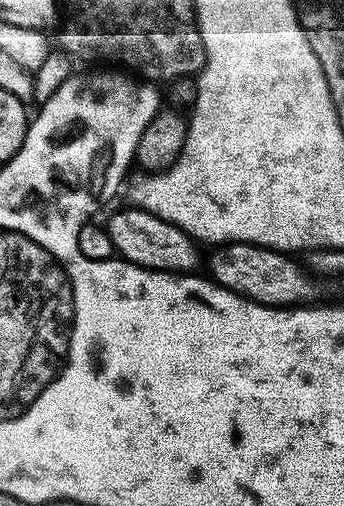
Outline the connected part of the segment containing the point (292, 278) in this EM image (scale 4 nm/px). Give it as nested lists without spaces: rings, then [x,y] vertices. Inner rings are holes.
[[[230,242],[220,248],[214,249],[212,251],[214,254],[207,258],[207,266],[209,262],[209,270],[207,270],[208,277],[212,278],[214,282],[219,283],[223,288],[227,288],[231,292],[235,292],[239,296],[243,296],[244,298],[249,298],[253,302],[258,302],[259,304],[263,304],[264,306],[279,306],[282,308],[292,308],[295,306],[299,306],[302,304],[309,304],[314,301],[313,298],[313,281],[315,281],[314,275],[310,273],[308,269],[304,265],[296,266],[294,259],[290,257],[288,254],[281,253],[280,250],[268,250],[267,248],[263,248],[262,246],[252,246],[251,244],[243,244],[242,242]]]

